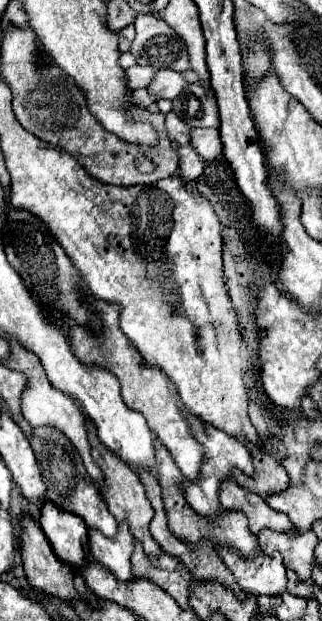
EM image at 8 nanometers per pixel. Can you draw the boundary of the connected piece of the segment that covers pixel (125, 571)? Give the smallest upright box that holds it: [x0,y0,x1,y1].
[89,524,135,582]

